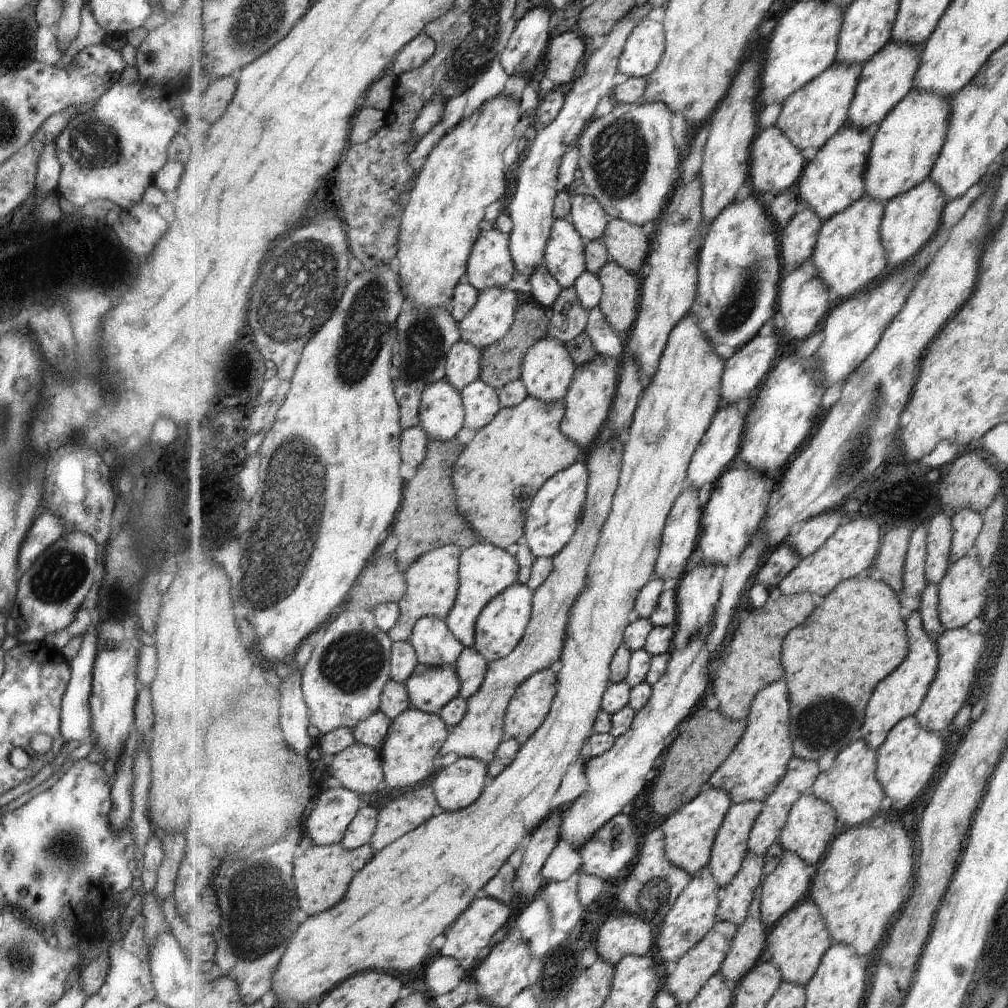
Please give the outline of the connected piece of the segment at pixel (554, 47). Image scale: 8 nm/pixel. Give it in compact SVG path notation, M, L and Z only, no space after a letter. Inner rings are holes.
M575 32L561 33L550 41L547 50L547 59L542 69L542 74L547 76L555 86L561 84L573 84L575 70L579 62L585 58L587 46L583 44L583 38Z

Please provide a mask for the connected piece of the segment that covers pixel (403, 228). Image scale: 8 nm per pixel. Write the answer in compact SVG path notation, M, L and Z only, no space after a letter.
M505 93L489 99L469 118L448 130L419 164L420 173L416 176L402 214L396 261L402 290L416 309L451 309L456 286L460 284L463 274L468 273L469 257L481 236L479 224L485 220L485 210L507 192L503 154L515 140L517 125L522 117L521 107L519 99Z

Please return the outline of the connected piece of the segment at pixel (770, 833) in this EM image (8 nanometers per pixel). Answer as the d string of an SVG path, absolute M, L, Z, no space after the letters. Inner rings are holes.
M795 756L789 761L788 773L781 779L775 792L764 802L765 808L761 811L760 817L757 818L756 825L750 834L748 852L751 855L764 857L769 852L769 848L778 842L782 830L788 824L788 818L792 812L792 808L801 797L811 791L812 786L816 784L817 777L820 774L817 761L806 761Z

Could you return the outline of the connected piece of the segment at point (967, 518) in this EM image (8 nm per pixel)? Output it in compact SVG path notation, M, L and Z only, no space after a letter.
M961 509L952 515L954 528L951 564L967 557L971 548L976 546L976 540L981 534L982 518L973 509Z

